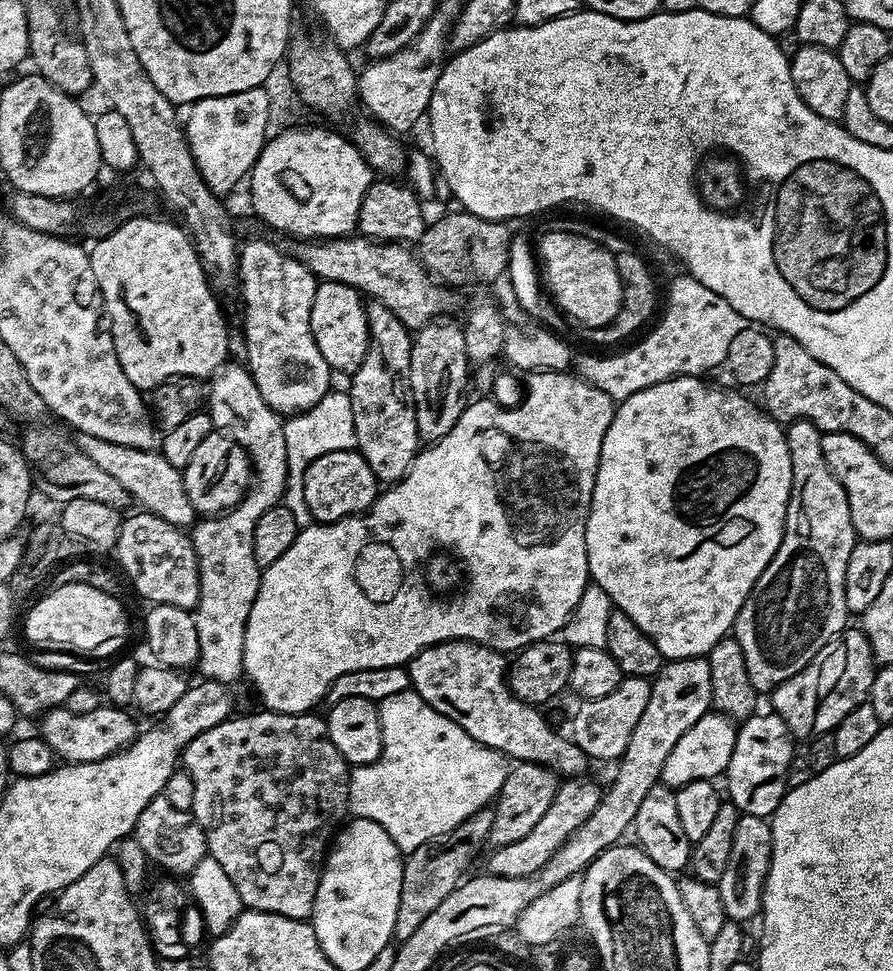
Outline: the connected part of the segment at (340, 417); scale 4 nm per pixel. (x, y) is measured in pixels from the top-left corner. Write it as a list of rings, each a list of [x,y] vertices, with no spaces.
[[[329,390],[325,396],[305,412],[289,415],[283,421],[284,437],[286,438],[286,466],[288,467],[288,484],[284,488],[283,504],[288,507],[290,514],[294,514],[294,522],[300,528],[307,528],[313,523],[310,506],[306,506],[304,493],[304,479],[306,470],[314,458],[322,458],[322,454],[330,454],[334,450],[356,448],[354,434],[354,410],[350,406],[347,391]]]

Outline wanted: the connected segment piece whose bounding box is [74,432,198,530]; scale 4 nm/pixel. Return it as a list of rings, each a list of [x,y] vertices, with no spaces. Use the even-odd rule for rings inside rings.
[[[76,432],[74,439],[82,454],[89,456],[100,469],[108,471],[143,511],[153,512],[158,518],[181,530],[187,529],[197,519],[198,514],[194,506],[190,506],[190,498],[186,498],[183,471],[170,466],[159,450],[118,446],[118,442],[106,442],[106,438],[94,438],[94,434],[85,432]]]

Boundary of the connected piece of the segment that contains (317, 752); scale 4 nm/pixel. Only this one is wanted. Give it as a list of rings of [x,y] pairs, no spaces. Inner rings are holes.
[[[259,710],[249,716],[233,715],[218,726],[210,726],[185,746],[182,768],[196,784],[194,804],[217,804],[220,817],[207,829],[208,855],[226,870],[245,909],[282,914],[308,920],[314,910],[318,882],[330,841],[349,815],[348,777],[350,765],[330,742],[328,725],[316,714],[282,714]]]

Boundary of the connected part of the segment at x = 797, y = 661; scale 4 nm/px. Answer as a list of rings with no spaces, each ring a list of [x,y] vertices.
[[[793,420],[791,424],[787,425],[784,437],[786,438],[786,446],[790,450],[790,466],[792,467],[792,493],[788,499],[784,537],[770,562],[770,566],[766,566],[766,570],[762,570],[754,590],[750,590],[750,594],[746,598],[734,625],[736,641],[738,646],[742,646],[742,654],[746,657],[746,670],[750,674],[750,682],[756,687],[757,693],[760,694],[771,693],[773,688],[778,687],[782,682],[786,682],[786,678],[794,678],[794,674],[801,672],[820,653],[822,646],[829,644],[834,637],[844,631],[849,623],[848,619],[850,619],[850,613],[846,606],[846,586],[844,585],[846,562],[850,562],[850,550],[854,550],[854,546],[858,542],[854,522],[850,522],[850,502],[846,502],[846,490],[842,490],[842,482],[838,482],[838,478],[830,470],[830,466],[826,462],[826,454],[822,454],[822,433],[820,429],[815,428],[809,420]]]

